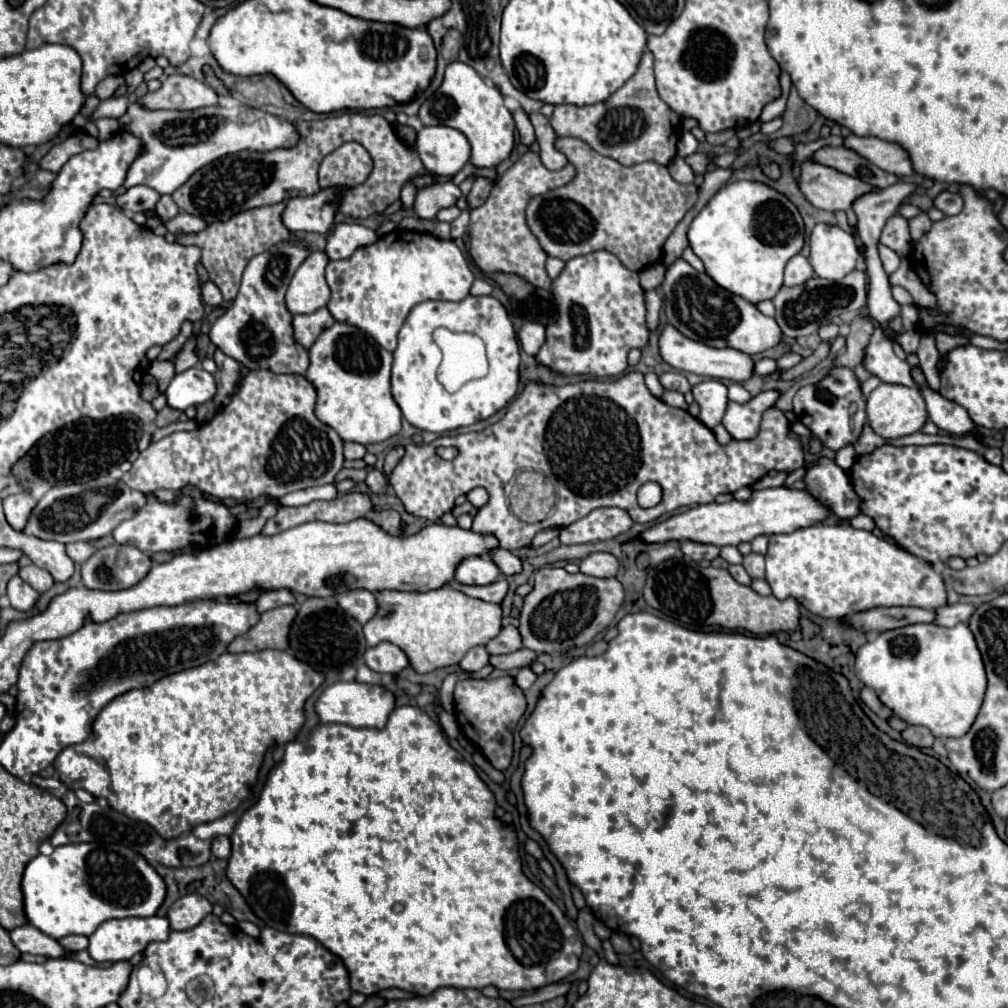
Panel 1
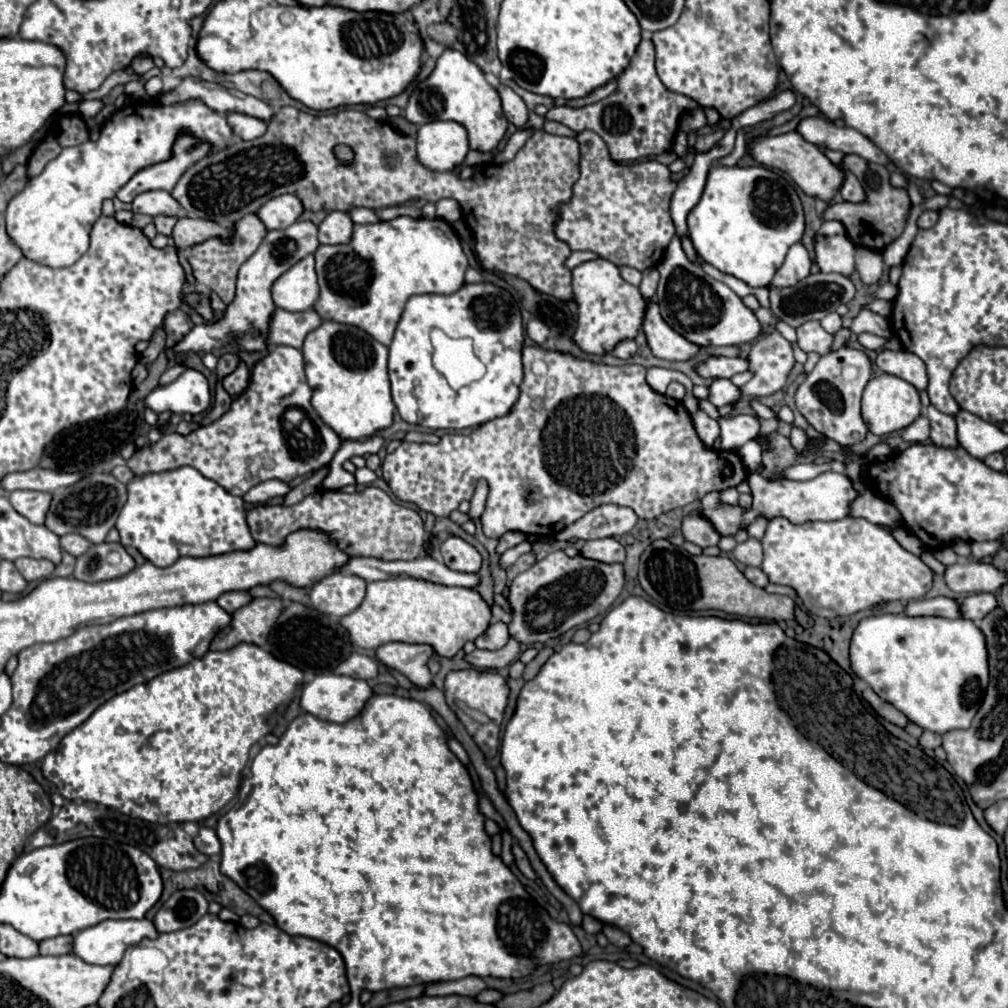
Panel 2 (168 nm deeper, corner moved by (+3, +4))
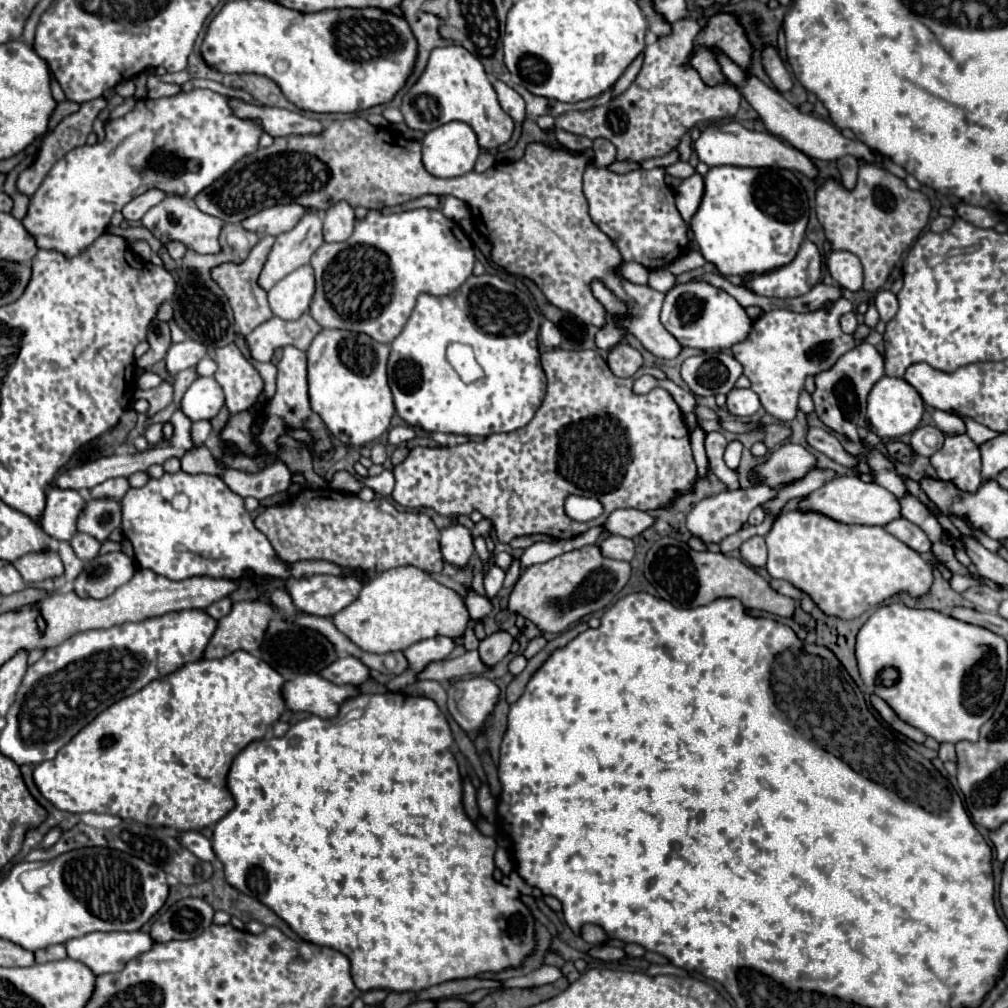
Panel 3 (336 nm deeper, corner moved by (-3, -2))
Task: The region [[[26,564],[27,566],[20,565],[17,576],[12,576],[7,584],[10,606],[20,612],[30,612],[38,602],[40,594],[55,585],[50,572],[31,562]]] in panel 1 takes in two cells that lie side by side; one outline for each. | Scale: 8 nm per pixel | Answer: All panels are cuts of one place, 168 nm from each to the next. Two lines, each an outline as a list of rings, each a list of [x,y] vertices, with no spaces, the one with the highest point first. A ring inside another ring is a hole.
[[[31,562],[20,565],[19,573],[17,576],[20,576],[21,580],[32,586],[36,592],[42,594],[43,592],[49,591],[54,585],[54,579],[52,579],[52,575],[50,572],[38,568],[35,564],[31,564]]]
[[[12,576],[7,584],[7,597],[10,606],[20,612],[30,612],[38,602],[40,593],[22,581],[20,576]]]

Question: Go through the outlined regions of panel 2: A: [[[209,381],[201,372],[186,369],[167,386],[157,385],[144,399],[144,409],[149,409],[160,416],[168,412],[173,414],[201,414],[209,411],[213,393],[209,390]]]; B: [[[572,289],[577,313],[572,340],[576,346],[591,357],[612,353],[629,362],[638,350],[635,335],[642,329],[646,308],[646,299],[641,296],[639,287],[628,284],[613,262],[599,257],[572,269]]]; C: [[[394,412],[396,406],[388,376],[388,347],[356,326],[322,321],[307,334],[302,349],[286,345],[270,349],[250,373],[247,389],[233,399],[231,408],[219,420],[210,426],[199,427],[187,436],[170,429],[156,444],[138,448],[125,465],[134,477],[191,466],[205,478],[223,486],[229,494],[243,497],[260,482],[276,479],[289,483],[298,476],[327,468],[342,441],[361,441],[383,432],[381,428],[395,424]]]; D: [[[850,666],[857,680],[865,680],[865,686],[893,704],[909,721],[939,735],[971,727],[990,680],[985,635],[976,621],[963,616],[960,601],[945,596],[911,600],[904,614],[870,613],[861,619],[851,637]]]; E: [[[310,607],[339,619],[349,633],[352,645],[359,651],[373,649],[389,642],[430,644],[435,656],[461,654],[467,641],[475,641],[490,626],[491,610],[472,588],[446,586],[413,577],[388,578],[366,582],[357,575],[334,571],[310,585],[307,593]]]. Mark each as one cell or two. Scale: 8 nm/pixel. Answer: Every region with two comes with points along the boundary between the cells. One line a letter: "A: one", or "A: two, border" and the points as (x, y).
A: one
B: two, border (634, 339), (621, 339), (612, 348), (612, 352)
C: two, border (301, 349), (305, 379), (311, 391), (310, 404), (317, 415), (342, 440)
D: two, border (906, 613), (914, 616), (940, 615), (950, 618), (960, 618), (963, 616)
E: two, border (368, 582), (361, 601), (350, 612), (339, 619)

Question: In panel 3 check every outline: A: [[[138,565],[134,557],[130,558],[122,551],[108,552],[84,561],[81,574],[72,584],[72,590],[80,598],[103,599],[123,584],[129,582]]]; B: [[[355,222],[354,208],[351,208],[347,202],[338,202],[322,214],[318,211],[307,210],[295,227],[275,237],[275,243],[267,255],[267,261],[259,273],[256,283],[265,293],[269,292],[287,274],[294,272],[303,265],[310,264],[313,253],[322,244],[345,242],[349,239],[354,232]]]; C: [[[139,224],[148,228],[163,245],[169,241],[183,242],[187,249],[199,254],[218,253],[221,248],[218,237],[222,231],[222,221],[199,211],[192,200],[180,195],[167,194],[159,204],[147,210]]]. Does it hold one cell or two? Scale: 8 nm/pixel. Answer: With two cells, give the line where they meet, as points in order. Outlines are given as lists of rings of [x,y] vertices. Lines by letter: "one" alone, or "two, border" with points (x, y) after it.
A: one
B: two, border (321, 214), (321, 232), (324, 242)
C: one

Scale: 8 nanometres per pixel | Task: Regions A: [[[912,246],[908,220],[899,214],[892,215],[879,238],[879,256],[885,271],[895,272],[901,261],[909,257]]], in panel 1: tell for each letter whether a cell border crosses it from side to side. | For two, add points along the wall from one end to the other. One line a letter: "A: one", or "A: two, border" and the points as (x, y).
A: two, border (879, 244), (881, 243), (889, 247), (902, 259)

